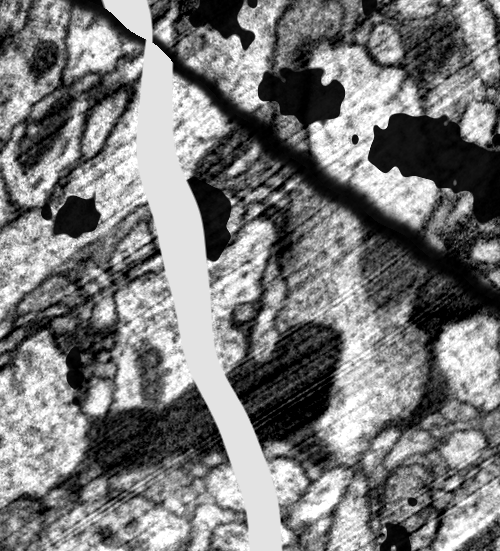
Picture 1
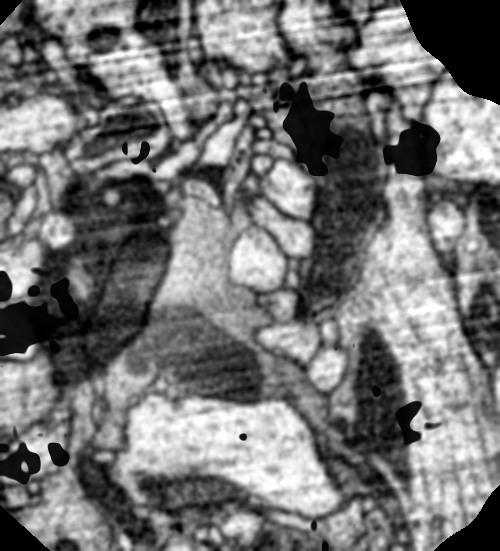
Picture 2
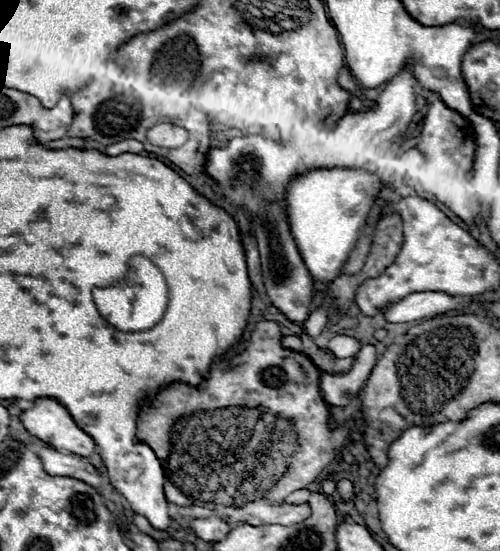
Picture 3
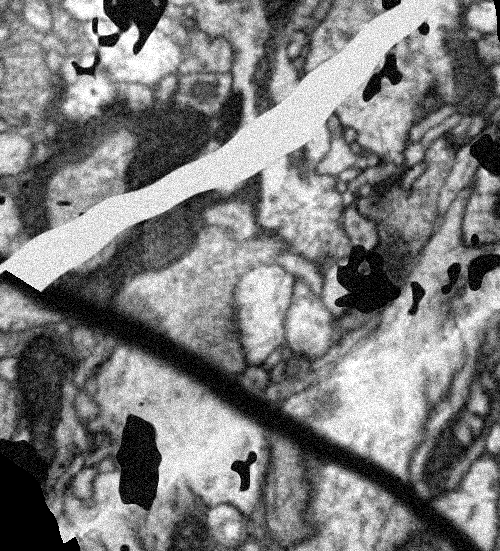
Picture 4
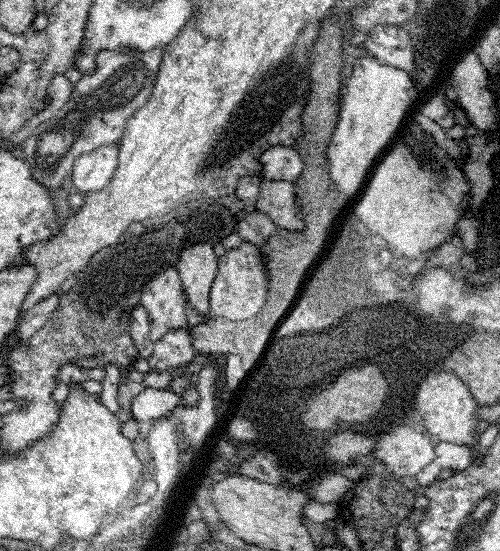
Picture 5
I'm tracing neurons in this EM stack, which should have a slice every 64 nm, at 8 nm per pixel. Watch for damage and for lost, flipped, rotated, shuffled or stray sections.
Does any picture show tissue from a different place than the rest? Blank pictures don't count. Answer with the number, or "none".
3

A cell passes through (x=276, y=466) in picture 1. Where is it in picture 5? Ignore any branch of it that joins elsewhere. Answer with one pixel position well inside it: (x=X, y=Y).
(x=259, y=513)

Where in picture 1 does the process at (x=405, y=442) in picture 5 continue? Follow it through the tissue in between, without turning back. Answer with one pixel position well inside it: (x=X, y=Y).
(x=463, y=451)

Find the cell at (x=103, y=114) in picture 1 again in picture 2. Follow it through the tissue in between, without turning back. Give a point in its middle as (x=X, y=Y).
(x=445, y=223)

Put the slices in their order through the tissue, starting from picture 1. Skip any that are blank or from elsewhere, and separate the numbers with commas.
1, 4, 5, 2

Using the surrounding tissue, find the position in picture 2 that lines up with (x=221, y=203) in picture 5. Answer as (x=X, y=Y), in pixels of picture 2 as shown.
(x=332, y=301)

